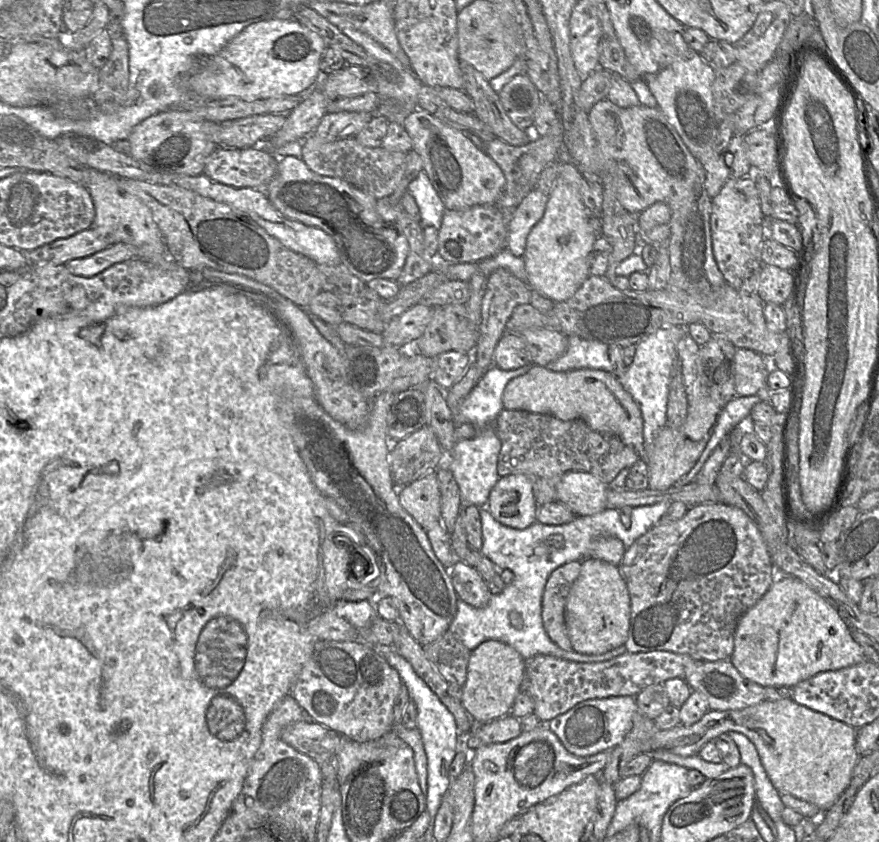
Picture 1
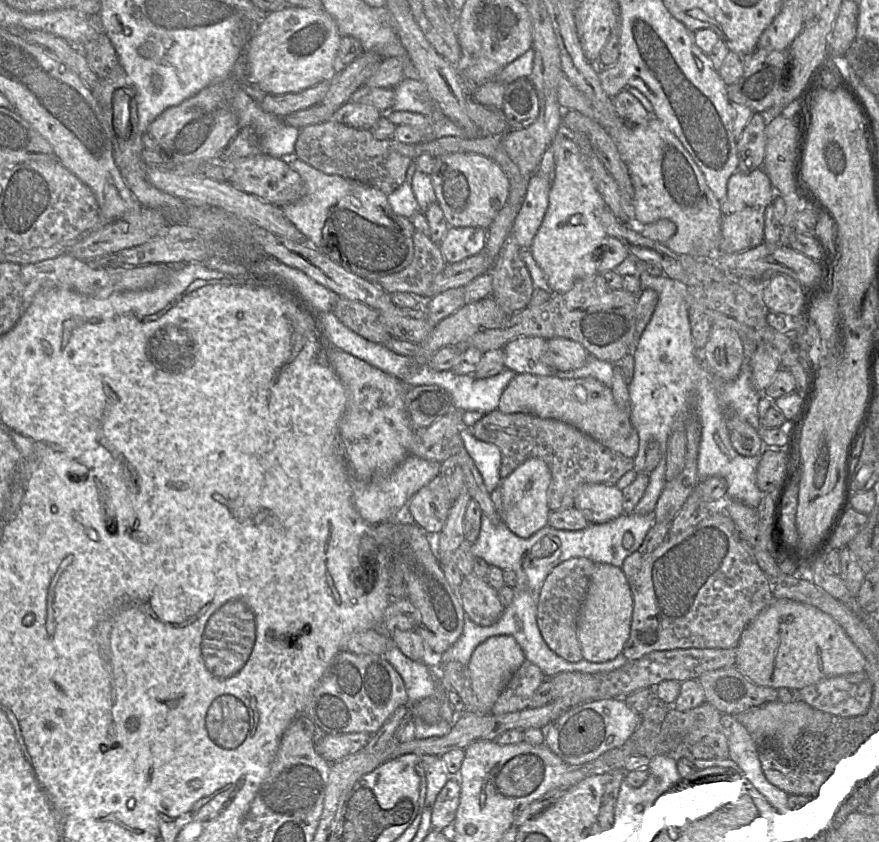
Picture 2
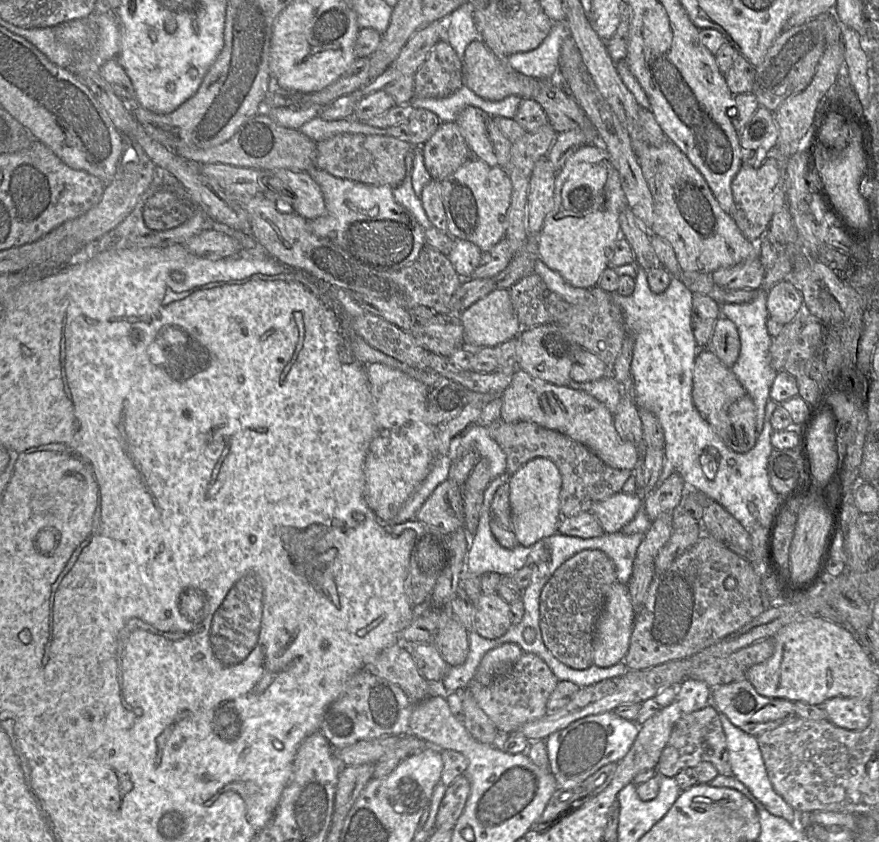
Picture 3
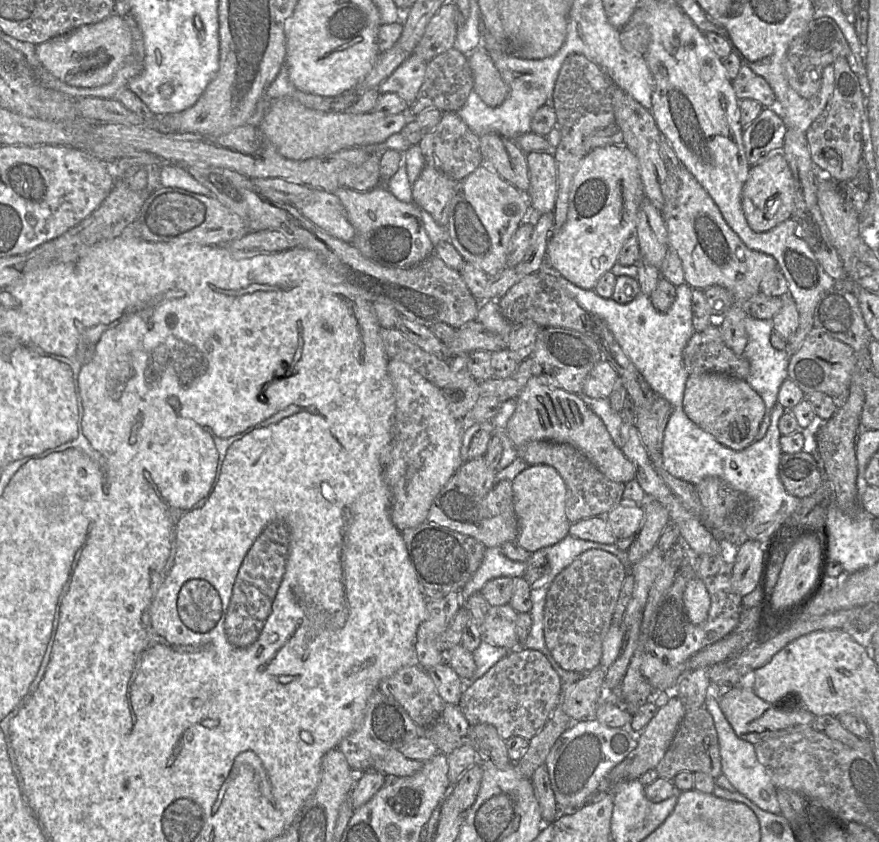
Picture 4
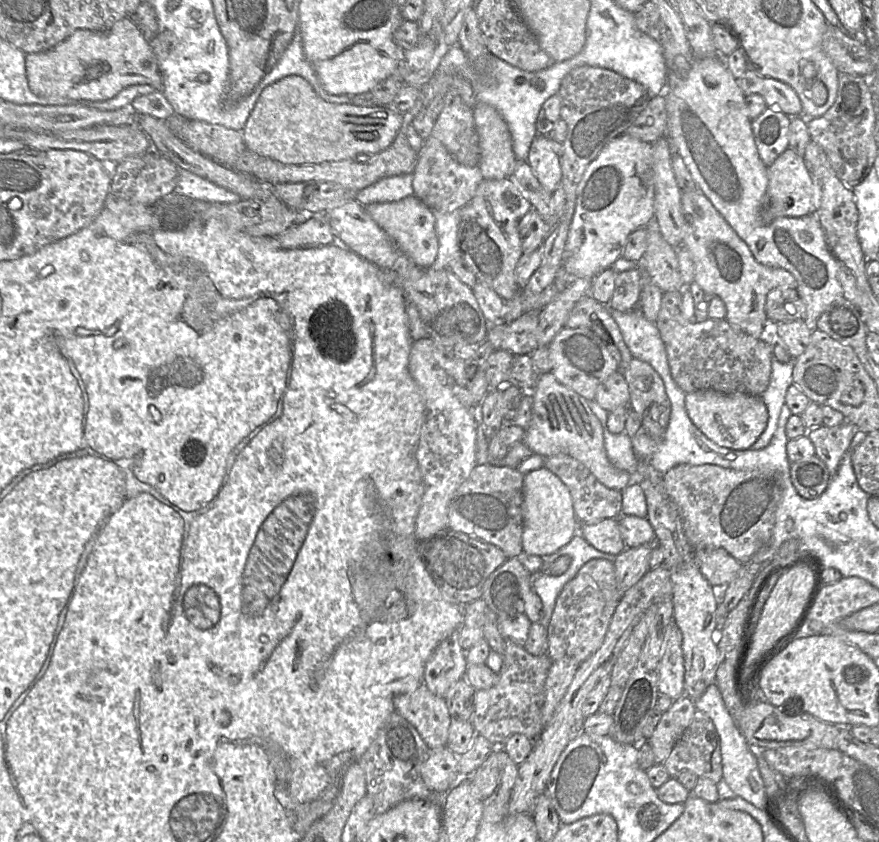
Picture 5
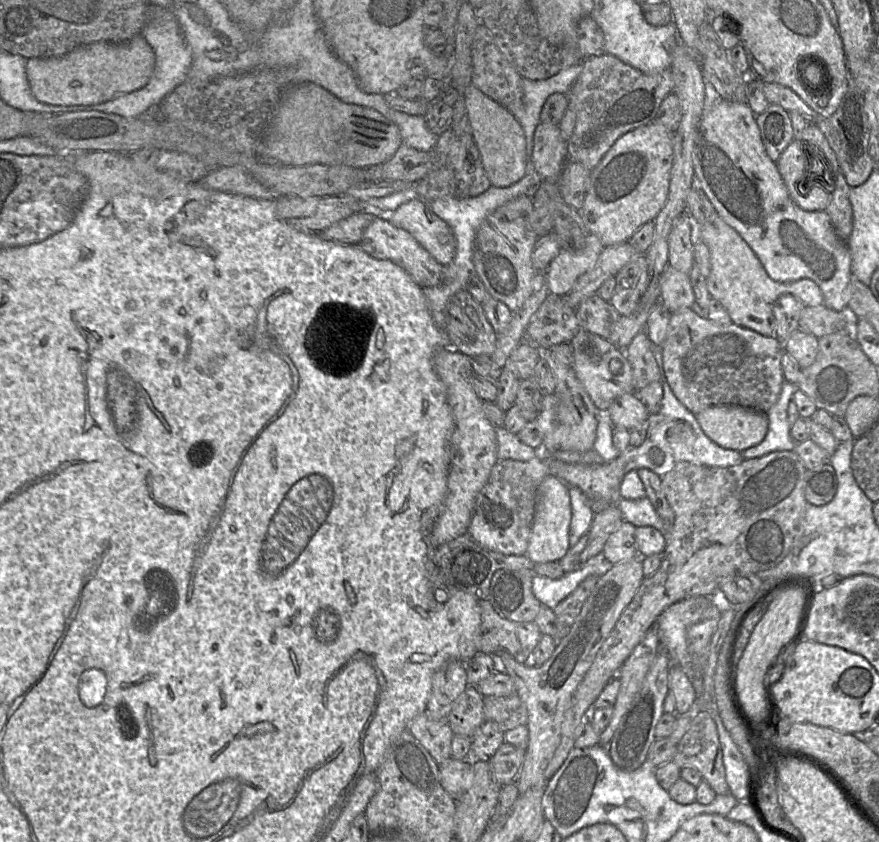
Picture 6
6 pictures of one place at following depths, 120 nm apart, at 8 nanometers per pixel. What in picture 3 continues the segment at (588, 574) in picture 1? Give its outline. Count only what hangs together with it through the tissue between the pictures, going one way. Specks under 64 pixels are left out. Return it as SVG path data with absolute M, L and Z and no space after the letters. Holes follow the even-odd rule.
M616 582L610 590L593 638L593 665L608 668L623 662L629 648L634 610L627 585Z

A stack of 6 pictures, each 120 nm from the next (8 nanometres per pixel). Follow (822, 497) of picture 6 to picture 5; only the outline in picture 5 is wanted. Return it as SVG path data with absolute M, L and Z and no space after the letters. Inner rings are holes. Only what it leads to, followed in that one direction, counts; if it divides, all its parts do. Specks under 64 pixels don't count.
M816 455L790 463L790 479L798 494L807 500L818 498L832 478L825 463Z

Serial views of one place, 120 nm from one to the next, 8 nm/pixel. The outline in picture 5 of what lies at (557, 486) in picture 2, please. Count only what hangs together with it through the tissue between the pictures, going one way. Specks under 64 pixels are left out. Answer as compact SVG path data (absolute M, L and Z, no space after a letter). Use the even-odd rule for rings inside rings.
M566 454L543 458L543 465L558 476L567 486L572 498L573 510L577 520L582 523L595 523L602 519L617 518L621 515L621 491L608 488L600 483L580 461Z

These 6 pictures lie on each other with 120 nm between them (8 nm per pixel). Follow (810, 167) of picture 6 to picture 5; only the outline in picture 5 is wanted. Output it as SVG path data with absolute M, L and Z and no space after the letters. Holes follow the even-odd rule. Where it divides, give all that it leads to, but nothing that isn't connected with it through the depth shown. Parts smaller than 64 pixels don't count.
M787 148L769 166L767 166L767 205L764 219L767 222L778 217L801 217L815 213L821 204L821 187L814 183L803 157L791 148Z

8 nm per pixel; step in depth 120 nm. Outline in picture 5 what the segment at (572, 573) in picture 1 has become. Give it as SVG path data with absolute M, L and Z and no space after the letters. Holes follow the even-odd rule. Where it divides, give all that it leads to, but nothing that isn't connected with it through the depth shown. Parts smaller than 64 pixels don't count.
M595 558L585 563L558 595L547 627L547 655L552 661L571 658L579 664L602 645L609 623L619 602L614 563Z

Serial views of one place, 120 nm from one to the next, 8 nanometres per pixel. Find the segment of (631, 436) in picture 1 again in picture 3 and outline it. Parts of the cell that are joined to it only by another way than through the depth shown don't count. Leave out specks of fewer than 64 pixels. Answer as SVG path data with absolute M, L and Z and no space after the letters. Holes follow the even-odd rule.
M516 370L510 385L502 393L501 418L505 422L529 421L558 431L589 448L610 467L632 471L637 463L637 449L623 440L614 426L614 417L608 408L590 394L558 386Z

